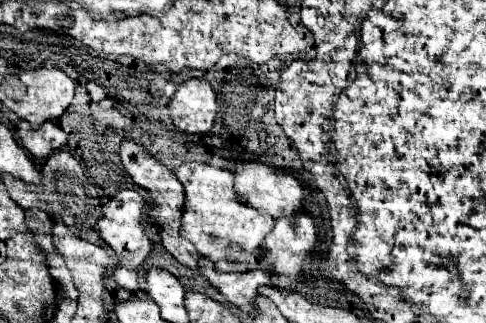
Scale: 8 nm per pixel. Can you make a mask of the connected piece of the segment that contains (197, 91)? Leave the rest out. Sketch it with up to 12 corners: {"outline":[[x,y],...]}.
{"outline":[[186,80],[170,100],[176,128],[212,130],[216,92],[204,80]]}

